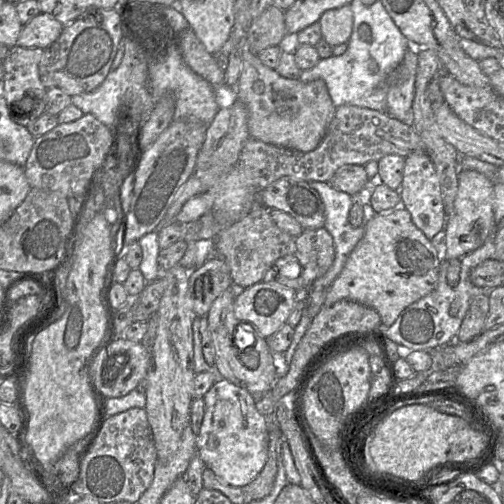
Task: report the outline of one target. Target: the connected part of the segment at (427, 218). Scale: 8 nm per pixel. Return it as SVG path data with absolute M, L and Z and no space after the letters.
M417 151L405 158L403 180L397 192L403 206L411 215L415 226L430 240L445 229L447 217L441 195L440 182L430 156Z

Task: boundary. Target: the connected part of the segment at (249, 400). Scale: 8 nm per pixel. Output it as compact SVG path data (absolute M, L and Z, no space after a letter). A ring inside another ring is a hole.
M223 378L202 397L205 404L204 417L196 438L196 450L199 457L214 473L233 485L246 485L252 481L264 467L269 448L267 422L256 408L253 395L245 388Z

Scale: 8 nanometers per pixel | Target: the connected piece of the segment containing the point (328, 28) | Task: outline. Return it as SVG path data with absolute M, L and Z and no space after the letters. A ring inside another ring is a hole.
M350 5L325 11L318 23L322 38L331 46L347 43L352 34L353 12Z

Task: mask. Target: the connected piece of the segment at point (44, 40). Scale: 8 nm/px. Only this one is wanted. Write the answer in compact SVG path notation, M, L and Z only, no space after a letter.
M41 12L22 27L16 45L45 50L58 39L63 29L53 16Z

